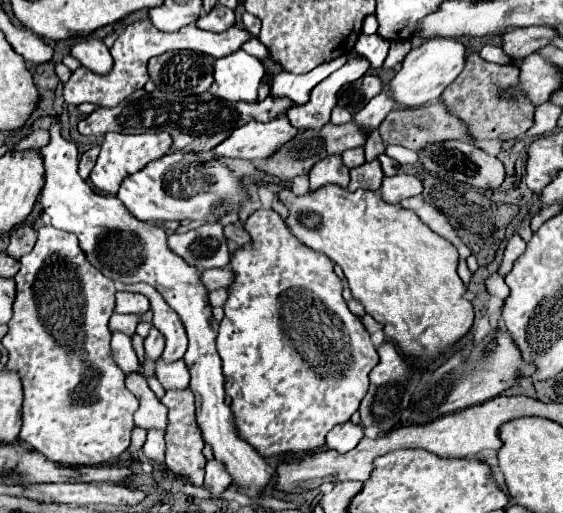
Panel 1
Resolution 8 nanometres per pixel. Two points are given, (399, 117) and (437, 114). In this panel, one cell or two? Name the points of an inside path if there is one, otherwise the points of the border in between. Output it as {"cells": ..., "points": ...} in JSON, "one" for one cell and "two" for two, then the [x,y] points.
{"cells":"one","points":[[418,113]]}

